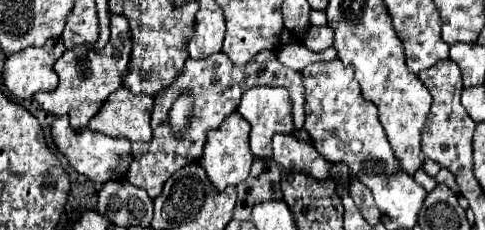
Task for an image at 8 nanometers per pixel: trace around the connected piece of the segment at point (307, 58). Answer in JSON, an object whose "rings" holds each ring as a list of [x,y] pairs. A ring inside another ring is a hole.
{"rings":[[[281,45],[277,51],[275,51],[277,59],[289,67],[289,69],[295,69],[295,71],[301,71],[305,69],[309,63],[315,63],[315,61],[331,61],[337,57],[337,49],[335,47],[329,47],[321,53],[313,53],[309,51],[305,45]]]}

